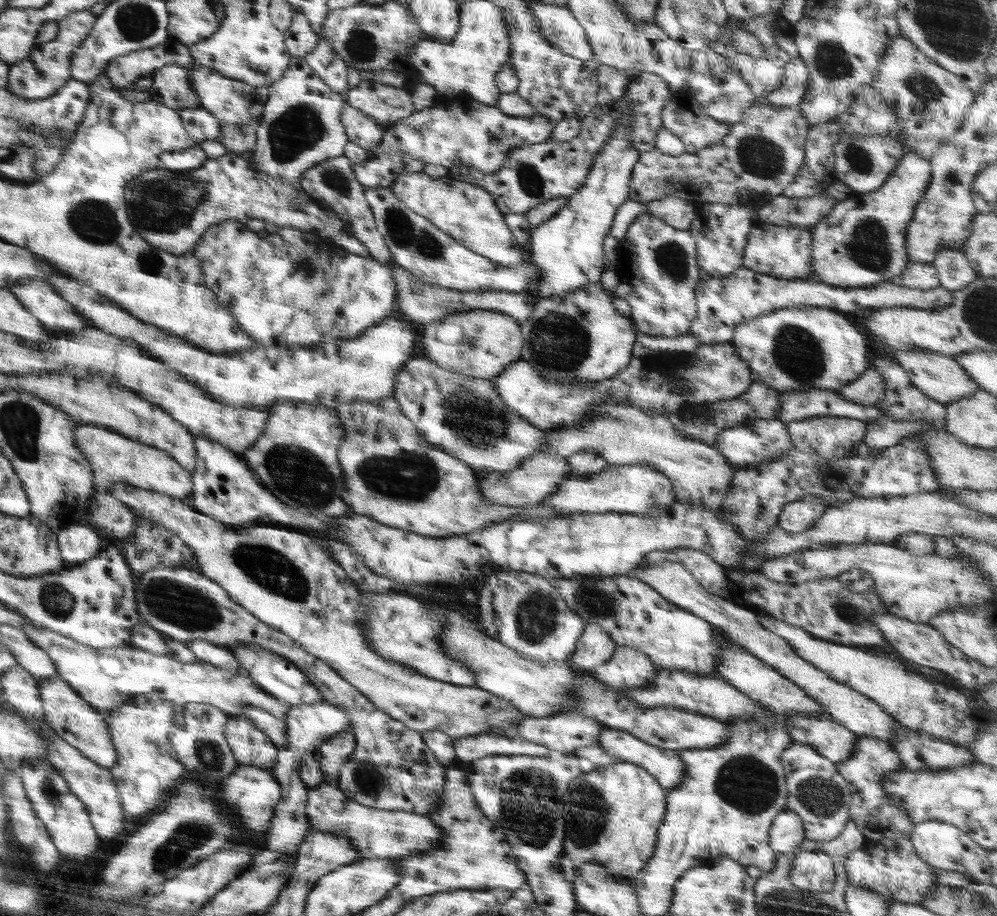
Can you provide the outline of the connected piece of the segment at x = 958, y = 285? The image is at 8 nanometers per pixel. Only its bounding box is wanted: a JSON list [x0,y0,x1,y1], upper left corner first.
[932,249,979,291]

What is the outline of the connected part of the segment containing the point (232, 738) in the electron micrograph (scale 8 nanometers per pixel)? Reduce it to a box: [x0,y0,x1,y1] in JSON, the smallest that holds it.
[225,717,277,770]

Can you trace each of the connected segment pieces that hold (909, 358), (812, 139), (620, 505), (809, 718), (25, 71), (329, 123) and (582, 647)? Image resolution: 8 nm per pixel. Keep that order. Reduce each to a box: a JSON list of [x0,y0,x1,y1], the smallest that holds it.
[[891,348,981,404],[782,119,840,198],[541,463,675,513],[786,715,860,763],[6,7,97,100],[248,58,349,183],[570,624,616,674]]

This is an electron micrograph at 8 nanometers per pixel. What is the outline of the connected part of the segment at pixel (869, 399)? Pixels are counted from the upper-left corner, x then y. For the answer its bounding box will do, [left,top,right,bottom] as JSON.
[836,367,885,405]

